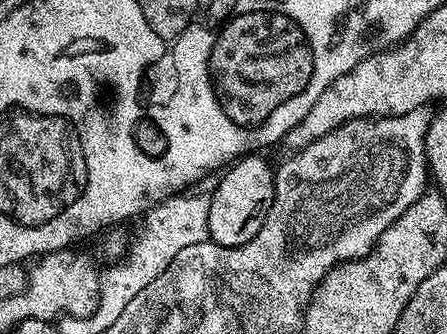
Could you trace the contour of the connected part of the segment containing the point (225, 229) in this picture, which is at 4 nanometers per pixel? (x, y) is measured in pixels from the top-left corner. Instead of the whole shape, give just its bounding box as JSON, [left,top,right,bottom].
[209,153,275,247]

